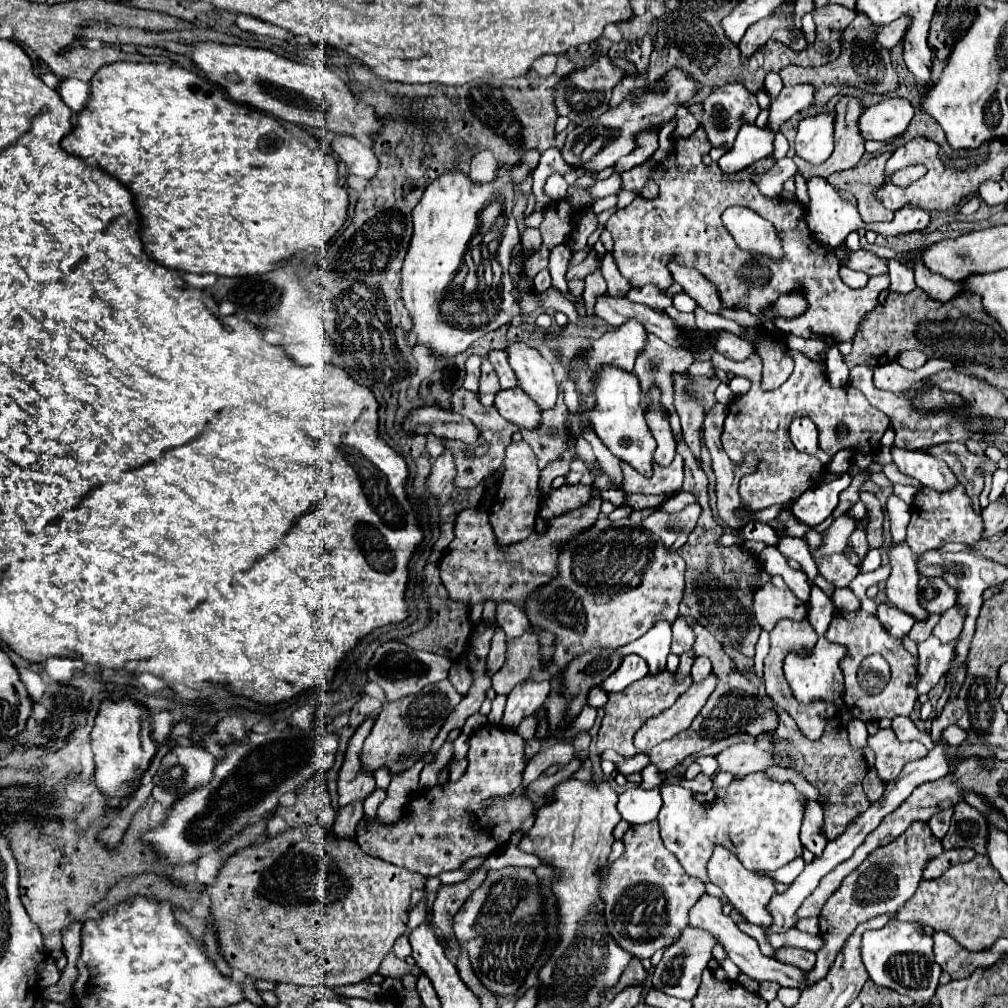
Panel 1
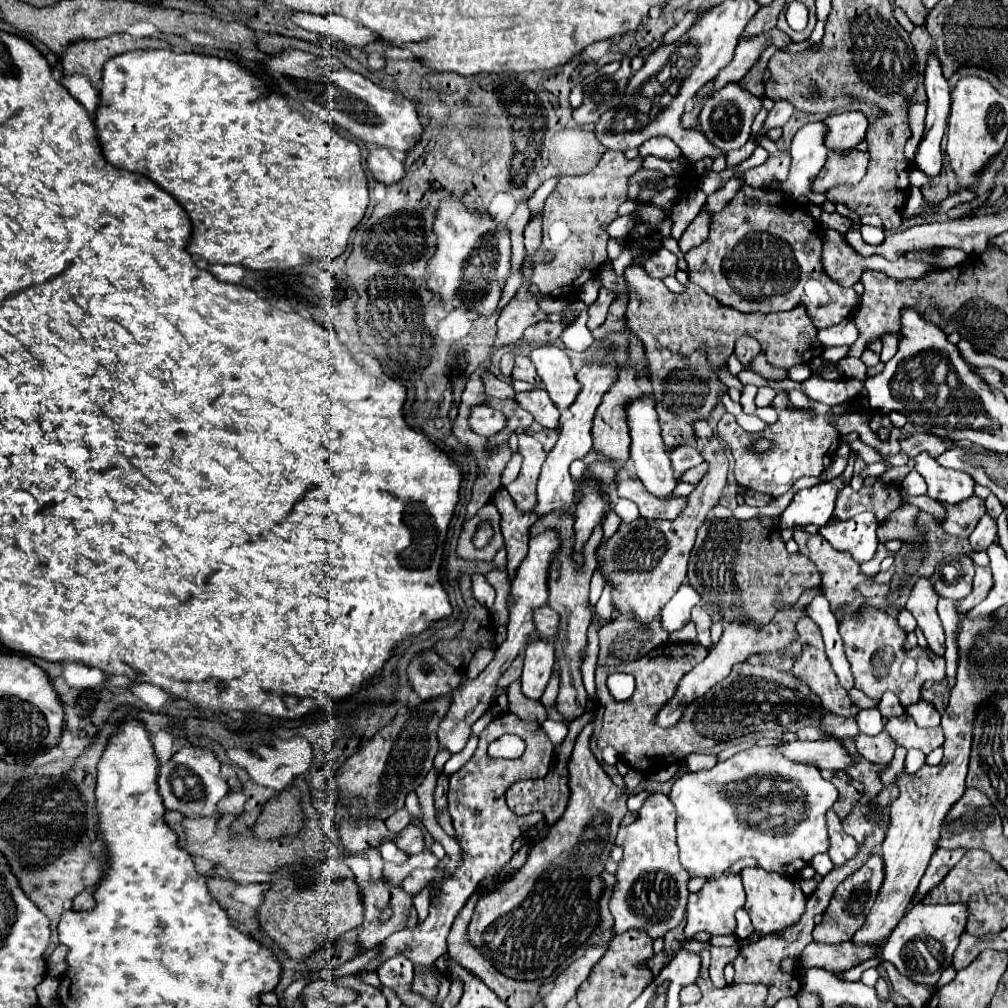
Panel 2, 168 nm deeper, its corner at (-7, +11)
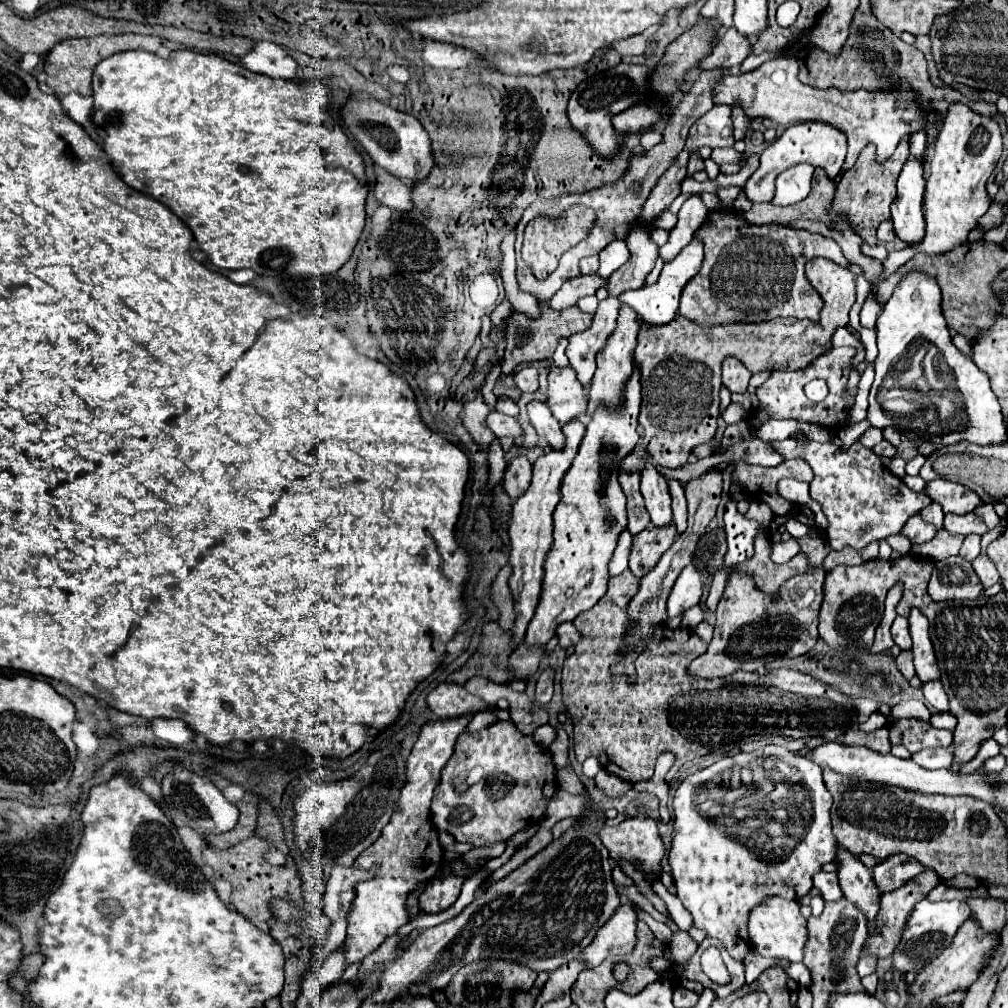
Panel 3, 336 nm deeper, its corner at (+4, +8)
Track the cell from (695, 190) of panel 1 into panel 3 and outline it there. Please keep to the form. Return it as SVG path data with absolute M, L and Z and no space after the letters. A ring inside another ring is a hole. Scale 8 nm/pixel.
M740 214L736 216L736 222L734 222L734 228L738 230L738 232L742 232L742 234L730 234L730 236L716 236L716 234L712 234L712 232L706 232L706 234L700 234L700 230L698 230L698 236L702 238L702 242L704 242L704 254L706 254L706 258L704 258L704 264L702 264L702 270L686 284L686 288L682 290L682 298L680 298L680 310L678 310L678 314L680 316L684 316L684 318L688 318L688 320L692 320L692 322L696 322L698 326L720 326L720 324L736 324L736 322L742 322L742 324L750 324L750 322L764 322L764 320L772 320L772 318L778 318L778 316L792 316L792 318L810 318L810 320L818 320L818 314L820 314L820 310L822 310L822 306L824 306L824 302L822 302L822 298L820 298L820 294L812 288L812 284L808 282L808 278L806 278L806 272L804 272L804 266L806 266L806 262L808 262L808 258L816 258L816 256L822 256L822 258L828 258L828 260L832 260L832 262L836 262L838 266L848 266L850 262L844 258L844 254L842 254L842 250L840 250L840 246L832 240L832 238L828 238L828 236L822 236L822 234L812 234L812 232L808 232L808 230L794 230L794 228L784 228L784 226L776 226L776 224L770 224L770 226L746 226L742 220L740 220Z

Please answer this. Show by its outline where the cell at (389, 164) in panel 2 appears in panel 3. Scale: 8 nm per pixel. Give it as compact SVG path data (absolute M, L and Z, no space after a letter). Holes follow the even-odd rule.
M378 172L378 182L374 188L374 198L396 212L412 212L412 196L410 188L396 176L388 172Z

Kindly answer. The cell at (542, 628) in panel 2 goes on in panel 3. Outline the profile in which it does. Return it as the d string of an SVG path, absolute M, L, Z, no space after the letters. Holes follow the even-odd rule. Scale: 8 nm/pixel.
M564 622L556 628L556 634L560 638L560 646L562 648L570 648L580 640L580 632L576 630L576 626L572 622Z

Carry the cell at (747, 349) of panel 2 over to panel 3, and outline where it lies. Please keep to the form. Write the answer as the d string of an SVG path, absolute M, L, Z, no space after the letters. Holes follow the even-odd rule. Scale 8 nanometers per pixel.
M726 358L724 366L722 366L722 384L730 390L730 392L738 392L744 394L748 388L748 380L750 380L750 370L746 370L746 366L742 366L742 362L738 362L736 358Z

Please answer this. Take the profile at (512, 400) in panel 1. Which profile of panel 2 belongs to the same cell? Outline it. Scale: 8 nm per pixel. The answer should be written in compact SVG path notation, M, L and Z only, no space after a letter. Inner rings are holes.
M533 389L533 391L523 391L515 395L515 401L529 411L537 423L543 427L557 427L559 425L559 409L553 405L545 389Z

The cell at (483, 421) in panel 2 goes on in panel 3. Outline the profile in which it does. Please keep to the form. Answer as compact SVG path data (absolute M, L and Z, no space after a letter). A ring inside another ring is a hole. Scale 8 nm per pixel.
M492 412L488 414L488 428L498 436L520 436L522 434L522 428L518 424L516 418L510 418L506 414L500 414L500 412Z

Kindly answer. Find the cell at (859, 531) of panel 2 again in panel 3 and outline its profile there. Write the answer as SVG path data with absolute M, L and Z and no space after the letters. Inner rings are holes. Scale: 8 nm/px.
M794 518L786 520L784 528L786 528L786 532L788 532L790 536L794 536L794 538L802 538L802 536L806 536L806 532L808 532L808 526L802 524L802 522L798 522L798 520L794 520Z

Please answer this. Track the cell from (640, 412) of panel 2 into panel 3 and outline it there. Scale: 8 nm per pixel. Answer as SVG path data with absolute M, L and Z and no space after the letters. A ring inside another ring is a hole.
M644 454L646 458L646 468L642 470L642 482L640 482L640 492L646 500L646 510L650 514L650 520L654 526L670 526L674 524L672 518L672 508L670 508L670 492L668 492L668 482L666 478L652 466L650 456Z

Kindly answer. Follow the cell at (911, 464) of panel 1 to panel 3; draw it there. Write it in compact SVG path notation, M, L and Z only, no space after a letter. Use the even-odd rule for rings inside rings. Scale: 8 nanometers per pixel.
M942 478L928 482L926 492L930 494L934 502L938 502L944 508L946 514L948 512L950 514L970 514L978 506L984 504L982 498L978 498L978 494L974 494L970 488L956 484L956 482L942 480Z

